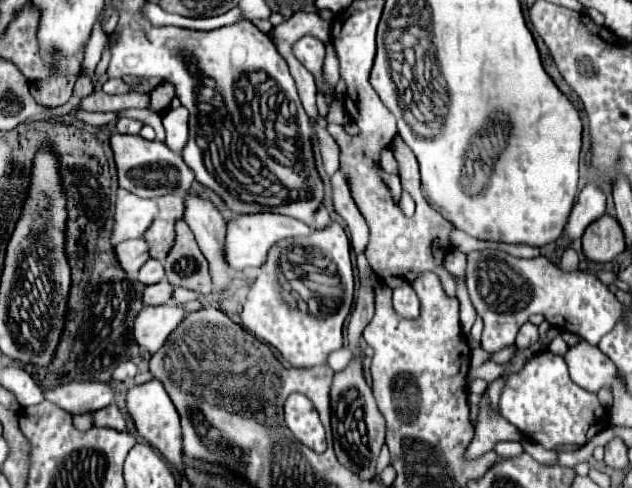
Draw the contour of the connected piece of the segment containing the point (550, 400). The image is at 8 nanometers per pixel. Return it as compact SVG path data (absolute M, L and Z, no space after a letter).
M548 350L534 354L520 372L506 376L500 394L500 412L530 440L548 450L560 444L584 446L594 434L604 430L598 428L598 424L608 422L606 410L600 406L598 398L578 394L578 386L570 378L562 378L562 356Z

